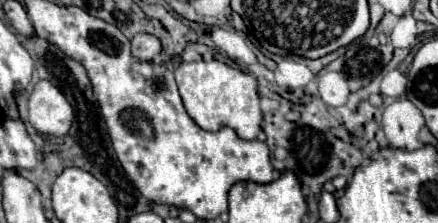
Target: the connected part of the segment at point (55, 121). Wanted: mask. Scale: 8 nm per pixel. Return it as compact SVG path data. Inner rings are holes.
M42 79L34 85L30 93L30 123L40 131L40 133L50 133L50 135L66 135L72 121L74 121L74 111L64 93L50 83L48 79Z

